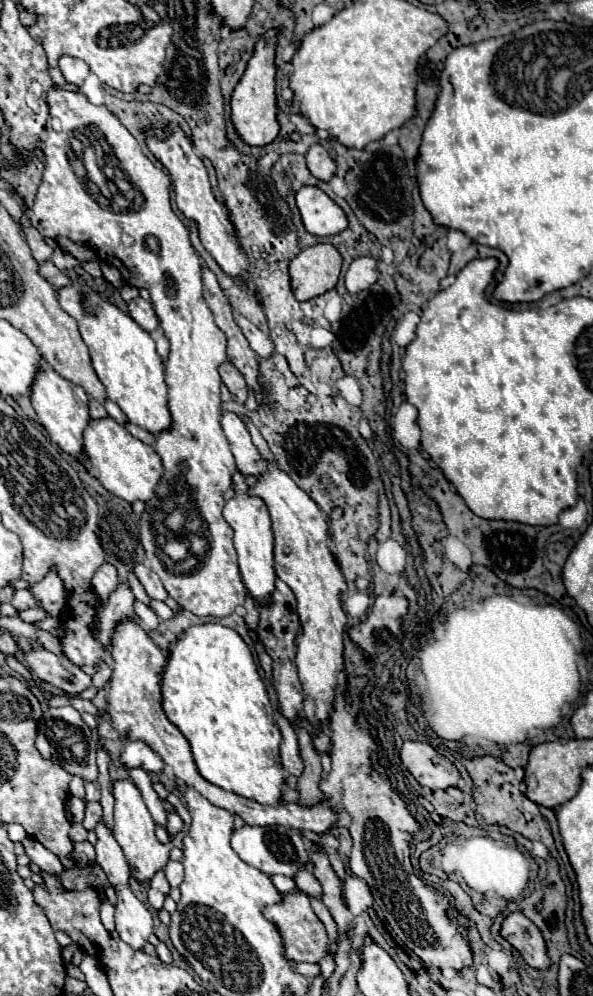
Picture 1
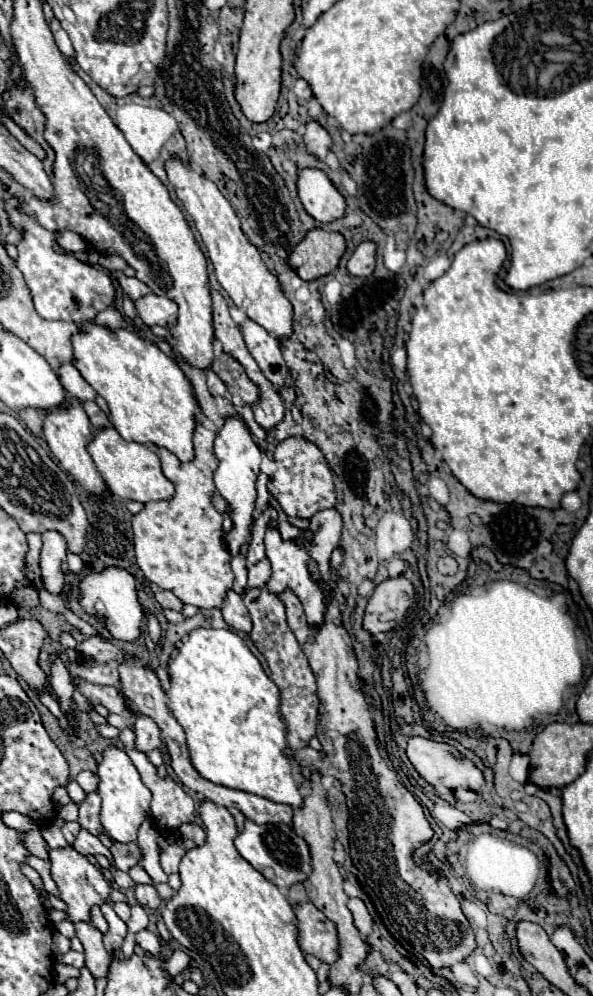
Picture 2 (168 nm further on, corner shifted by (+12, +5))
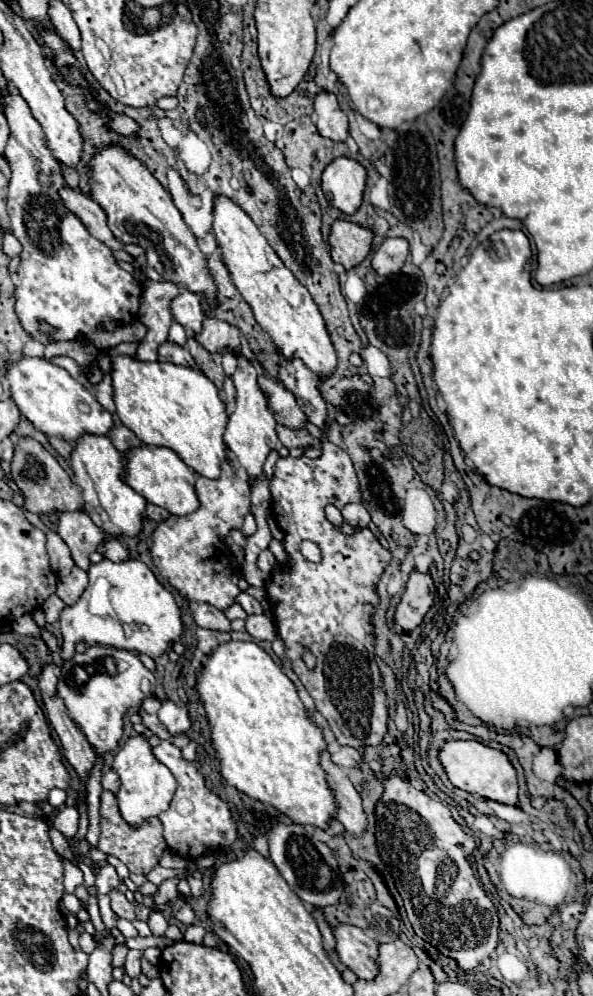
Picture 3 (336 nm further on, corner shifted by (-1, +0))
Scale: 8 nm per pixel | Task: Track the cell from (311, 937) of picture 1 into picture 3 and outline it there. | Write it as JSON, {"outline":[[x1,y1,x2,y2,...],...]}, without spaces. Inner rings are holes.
{"outline":[[339,924,335,928,335,940,343,964,351,968,361,980,373,980,379,974,379,944,369,938,361,928]]}

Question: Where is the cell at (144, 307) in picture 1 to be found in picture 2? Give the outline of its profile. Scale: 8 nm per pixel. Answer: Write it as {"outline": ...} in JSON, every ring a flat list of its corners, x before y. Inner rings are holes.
{"outline":[[144,295,138,301,134,301,138,317,144,321,144,325,168,325,176,321,176,303,170,299,158,297,158,295]]}

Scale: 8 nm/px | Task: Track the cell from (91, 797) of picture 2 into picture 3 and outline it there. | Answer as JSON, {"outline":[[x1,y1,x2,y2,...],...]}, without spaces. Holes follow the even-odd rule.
{"outline":[[103,790,101,792,101,838,99,838,99,850,103,850,105,854,115,856,119,862,123,862,129,872,135,874,149,874,157,864,159,864,159,856,167,850,165,838,163,838,163,828,159,818,149,818,143,826,131,826,121,818,119,806,117,806,117,798,113,792]]}

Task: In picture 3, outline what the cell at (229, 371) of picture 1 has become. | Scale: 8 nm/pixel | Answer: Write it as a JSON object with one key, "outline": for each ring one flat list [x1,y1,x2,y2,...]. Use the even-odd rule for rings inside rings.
{"outline":[[261,376,261,388,265,388,265,392,269,392,269,408,273,408,273,414,277,416,277,422,297,430,297,428,305,428,307,424,307,416,301,410,301,406,297,404,295,396,279,382,275,382,269,376]]}

